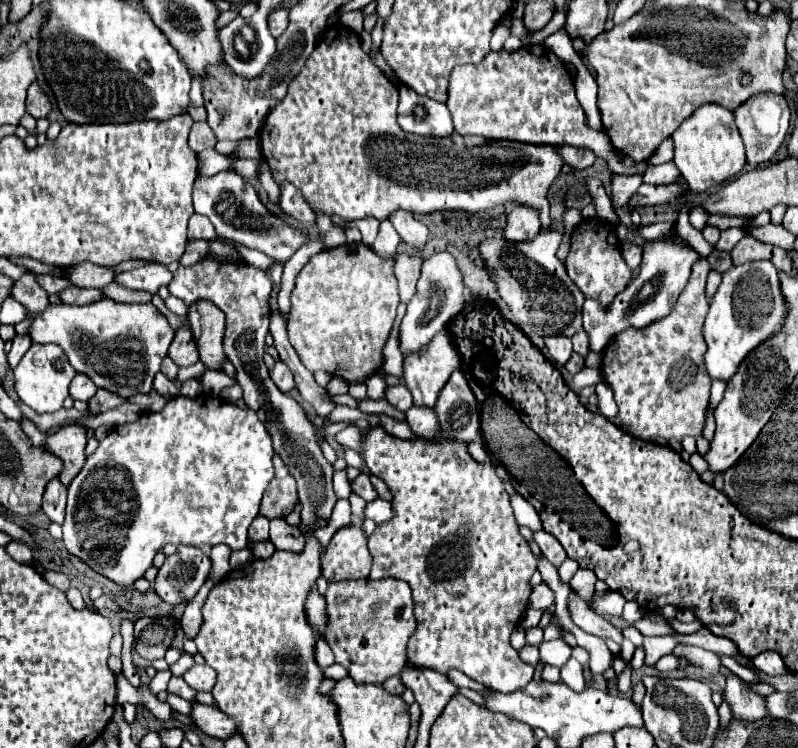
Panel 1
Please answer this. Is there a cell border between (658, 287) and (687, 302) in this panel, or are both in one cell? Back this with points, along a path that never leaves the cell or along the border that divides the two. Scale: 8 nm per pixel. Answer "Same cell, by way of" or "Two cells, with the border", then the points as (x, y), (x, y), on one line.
Two cells, with the border (625, 331), (630, 327), (644, 328), (655, 320), (665, 317), (673, 309), (673, 306), (677, 303), (677, 298), (688, 284), (692, 267), (702, 258)

